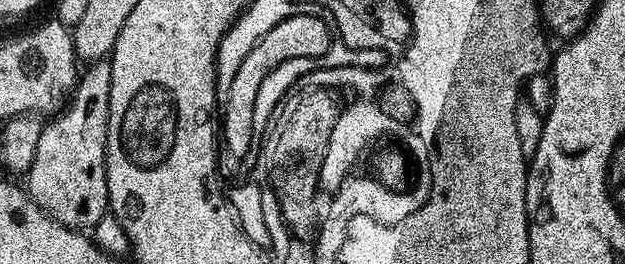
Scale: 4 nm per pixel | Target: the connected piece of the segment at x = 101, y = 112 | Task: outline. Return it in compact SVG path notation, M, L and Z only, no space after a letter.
M102 60L96 64L90 65L89 70L82 76L78 82L75 82L75 89L72 91L73 103L62 109L52 120L46 121L41 127L41 135L39 136L39 148L35 148L35 160L31 164L31 168L27 171L27 179L29 178L29 186L27 185L27 193L39 208L43 208L57 221L61 226L69 226L73 230L82 232L88 231L98 222L101 217L109 210L109 193L107 192L107 172L105 171L105 141L107 140L107 132L109 131L109 97L111 96L111 68L109 62Z

